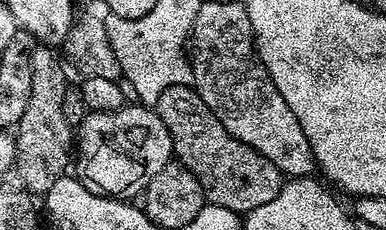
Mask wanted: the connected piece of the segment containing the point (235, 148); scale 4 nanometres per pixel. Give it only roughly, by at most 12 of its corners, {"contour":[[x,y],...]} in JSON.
{"contour":[[194,87],[153,108],[206,203],[246,214],[283,173],[233,138]]}

